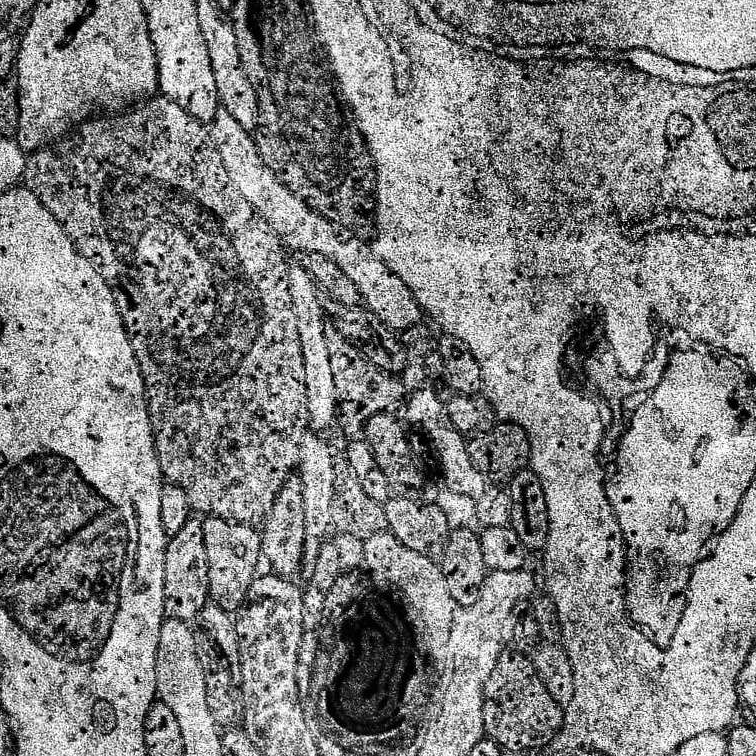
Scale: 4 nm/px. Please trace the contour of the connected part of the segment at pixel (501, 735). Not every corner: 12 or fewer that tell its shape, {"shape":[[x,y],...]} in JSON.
{"shape":[[501,651],[484,730],[501,749],[559,733],[564,708],[525,653]]}

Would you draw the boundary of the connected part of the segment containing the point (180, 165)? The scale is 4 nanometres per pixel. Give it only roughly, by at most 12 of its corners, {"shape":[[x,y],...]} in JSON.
{"shape":[[149,98],[23,183],[110,286],[165,481],[274,506],[285,243]]}

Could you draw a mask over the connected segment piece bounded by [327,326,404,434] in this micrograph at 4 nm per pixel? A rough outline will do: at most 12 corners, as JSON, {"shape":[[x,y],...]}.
{"shape":[[327,330],[337,415],[352,434],[403,403],[391,373]]}

